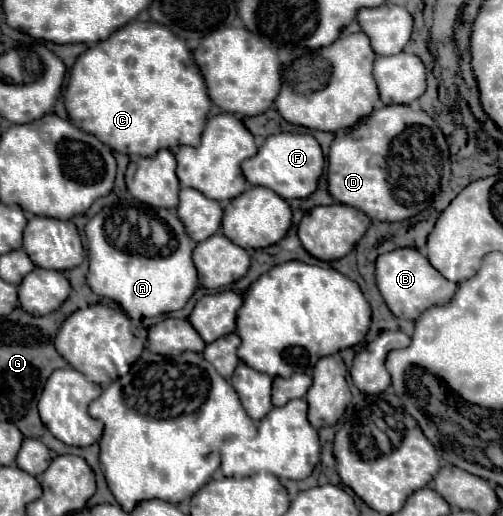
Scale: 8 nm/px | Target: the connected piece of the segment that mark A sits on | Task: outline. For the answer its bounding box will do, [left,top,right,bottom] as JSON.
[85,210,199,318]

